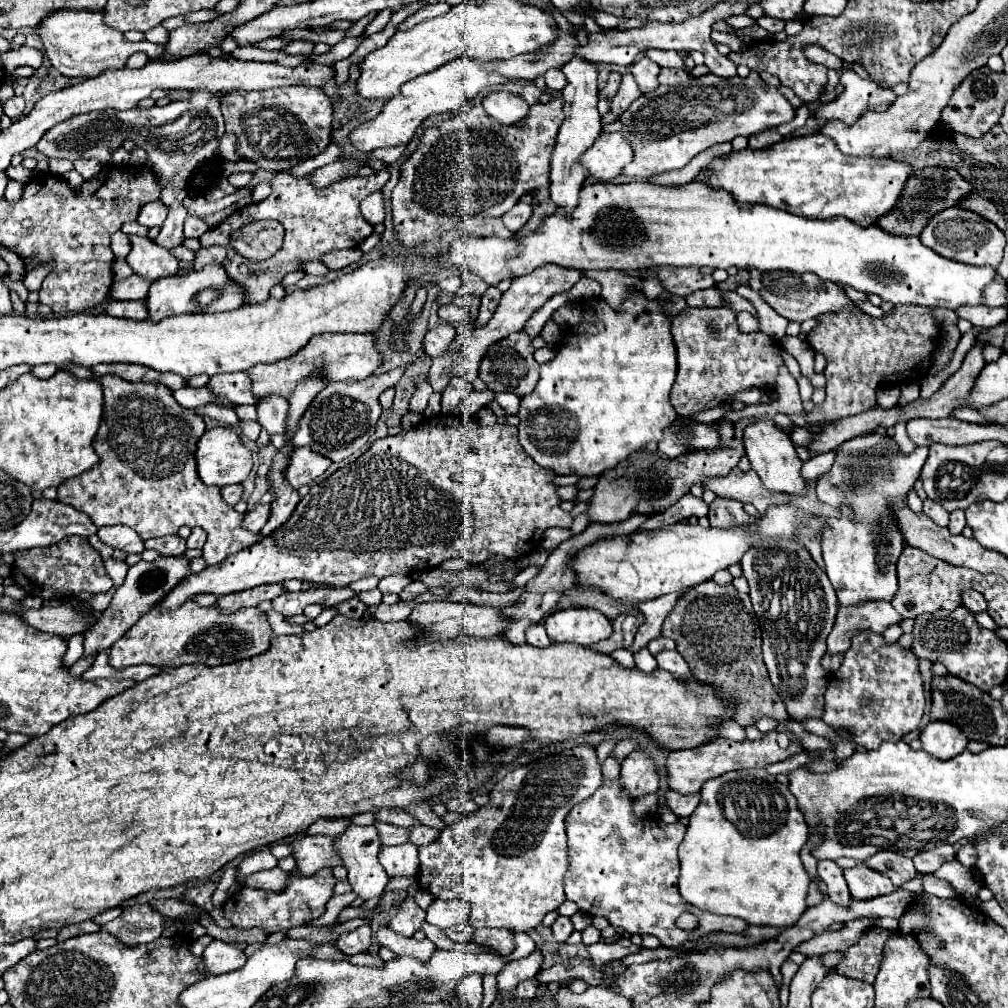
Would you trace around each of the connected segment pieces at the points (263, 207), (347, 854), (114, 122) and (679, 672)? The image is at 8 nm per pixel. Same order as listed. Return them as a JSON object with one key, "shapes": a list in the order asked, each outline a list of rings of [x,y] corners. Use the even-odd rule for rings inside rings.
{"shapes":[[[[386,170],[376,172],[372,176],[350,176],[342,178],[330,186],[316,188],[310,182],[310,176],[304,178],[294,178],[288,172],[278,172],[272,178],[272,194],[258,202],[244,206],[230,214],[222,224],[216,228],[210,228],[206,234],[200,236],[202,246],[224,246],[228,248],[228,258],[224,260],[224,270],[230,280],[234,280],[240,288],[244,288],[246,294],[246,304],[260,304],[266,302],[270,296],[270,288],[278,284],[288,272],[302,270],[306,262],[318,262],[322,260],[324,254],[334,252],[334,250],[344,250],[344,248],[356,248],[364,238],[372,234],[372,226],[364,220],[360,214],[360,202],[370,196],[372,192],[378,192],[386,186],[390,174]],[[246,218],[270,218],[270,220],[282,220],[282,226],[286,230],[284,236],[284,246],[282,250],[276,252],[276,256],[268,260],[248,260],[240,256],[232,246],[230,238],[232,232],[238,230],[238,224],[242,226]]],[[[348,826],[340,836],[334,838],[332,846],[334,846],[336,854],[342,858],[344,868],[348,870],[348,882],[350,882],[352,890],[364,900],[380,896],[390,878],[386,876],[384,868],[378,864],[378,852],[382,846],[378,840],[378,832],[370,826]]],[[[194,92],[188,100],[170,102],[168,106],[152,106],[148,110],[132,108],[126,112],[120,110],[104,110],[104,112],[88,112],[72,116],[54,128],[50,128],[40,142],[36,144],[38,152],[42,152],[46,158],[66,158],[66,160],[92,160],[96,158],[102,166],[108,166],[112,162],[114,150],[122,146],[124,140],[134,140],[140,148],[148,154],[148,170],[152,170],[158,176],[160,184],[160,200],[170,206],[170,214],[156,236],[156,242],[164,248],[176,248],[182,244],[182,224],[188,216],[188,212],[182,206],[184,196],[190,192],[190,180],[198,170],[202,170],[204,164],[218,158],[220,150],[220,138],[224,134],[224,120],[220,102],[216,100],[216,94],[212,92]]],[[[676,650],[660,652],[660,654],[656,656],[656,660],[658,660],[658,666],[660,666],[662,670],[670,672],[676,680],[682,680],[682,682],[686,682],[686,684],[694,682],[694,678],[692,678],[692,672],[690,672],[688,664],[684,662],[684,658],[682,658]]]]}

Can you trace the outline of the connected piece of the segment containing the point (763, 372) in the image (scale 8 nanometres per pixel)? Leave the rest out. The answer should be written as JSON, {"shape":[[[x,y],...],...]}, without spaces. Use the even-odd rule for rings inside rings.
{"shape":[[[686,308],[672,320],[672,338],[678,350],[678,376],[672,386],[670,402],[680,416],[716,408],[728,394],[746,388],[776,388],[776,378],[784,366],[782,348],[764,332],[740,332],[736,312],[722,308]],[[708,324],[716,324],[720,336],[714,338]]]}

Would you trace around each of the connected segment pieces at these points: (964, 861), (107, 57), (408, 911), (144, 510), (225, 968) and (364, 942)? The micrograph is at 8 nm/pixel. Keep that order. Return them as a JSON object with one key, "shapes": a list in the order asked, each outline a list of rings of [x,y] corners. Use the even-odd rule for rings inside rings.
{"shapes":[[[[968,842],[966,846],[962,846],[962,850],[956,854],[956,858],[960,860],[960,864],[962,866],[966,866],[966,868],[972,868],[974,866],[974,848],[972,848],[972,844]]],[[[56,10],[56,12],[50,12],[46,18],[42,18],[42,22],[36,26],[36,32],[44,44],[44,50],[46,50],[50,64],[64,76],[92,78],[92,76],[98,76],[106,70],[118,70],[116,64],[122,64],[122,68],[124,68],[126,60],[138,51],[146,53],[150,61],[158,60],[164,54],[164,45],[154,44],[146,40],[128,42],[124,38],[124,32],[118,32],[116,28],[110,28],[104,22],[104,10],[98,10],[98,12],[92,12],[92,10]]],[[[406,898],[396,916],[392,916],[388,928],[394,932],[394,934],[400,934],[400,936],[414,936],[414,932],[418,932],[424,924],[424,910],[412,900],[412,898]]],[[[118,376],[98,378],[104,386],[104,418],[100,430],[94,438],[94,450],[100,456],[98,466],[92,466],[88,472],[82,472],[76,478],[66,480],[58,486],[58,502],[66,502],[74,506],[78,512],[84,512],[92,518],[96,526],[114,526],[124,524],[138,532],[142,540],[158,538],[166,534],[176,534],[178,526],[200,526],[206,530],[208,540],[204,546],[204,560],[207,566],[216,566],[226,556],[236,554],[244,548],[250,548],[260,542],[260,536],[248,530],[242,530],[244,516],[238,514],[230,504],[226,504],[220,496],[220,488],[208,488],[198,480],[196,464],[194,464],[194,448],[198,438],[202,436],[204,420],[194,412],[182,408],[172,396],[170,390],[162,384],[142,384],[142,382],[126,382]]],[[[212,940],[204,950],[202,958],[210,974],[226,974],[246,964],[246,954],[234,944],[228,944],[222,940]]],[[[360,926],[352,932],[346,932],[338,938],[338,950],[344,954],[360,954],[366,952],[372,944],[372,934],[370,934],[370,926]]]]}

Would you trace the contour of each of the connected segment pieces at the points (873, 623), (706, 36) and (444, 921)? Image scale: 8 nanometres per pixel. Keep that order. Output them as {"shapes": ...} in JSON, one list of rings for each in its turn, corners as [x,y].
{"shapes":[[[[890,602],[862,604],[862,608],[840,608],[836,624],[826,640],[828,654],[844,654],[851,646],[852,637],[858,632],[870,630],[882,634],[888,626],[902,622],[902,616]]],[[[716,4],[714,8],[710,8],[710,12],[704,12],[698,18],[688,18],[684,22],[678,24],[662,24],[662,22],[648,22],[642,28],[632,28],[632,30],[610,30],[610,32],[600,32],[600,34],[592,34],[590,36],[590,44],[586,44],[586,48],[582,48],[582,56],[586,56],[586,60],[594,60],[594,62],[612,62],[612,64],[622,64],[628,66],[634,62],[634,58],[644,52],[646,48],[660,48],[660,50],[698,50],[706,56],[706,66],[710,68],[712,74],[722,76],[722,78],[732,78],[736,76],[736,64],[720,54],[720,52],[712,52],[712,38],[710,38],[710,28],[714,22],[734,16],[734,14],[742,14],[746,8],[742,8],[742,4]]],[[[434,900],[426,910],[426,922],[438,926],[442,930],[466,922],[470,916],[470,906],[464,900]]]]}

